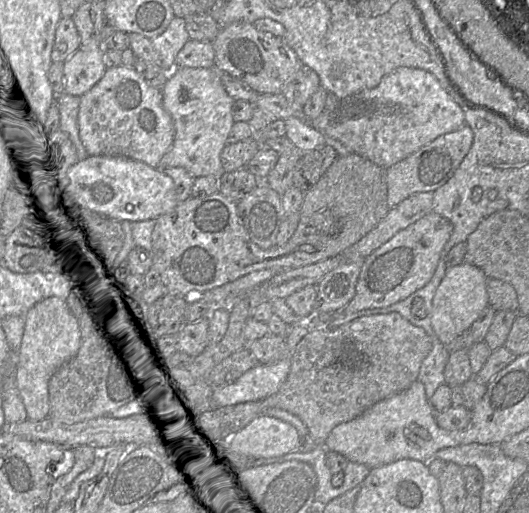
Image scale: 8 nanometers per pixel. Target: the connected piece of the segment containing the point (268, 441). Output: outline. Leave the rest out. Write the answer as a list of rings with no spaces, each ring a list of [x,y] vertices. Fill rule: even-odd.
[[[262,413],[231,437],[231,444],[251,460],[279,457],[298,450],[300,435],[291,424]]]

